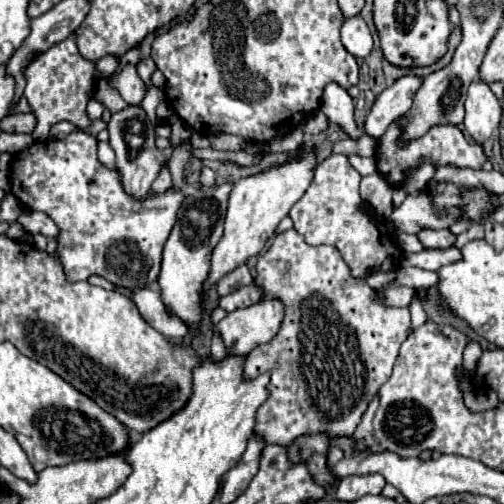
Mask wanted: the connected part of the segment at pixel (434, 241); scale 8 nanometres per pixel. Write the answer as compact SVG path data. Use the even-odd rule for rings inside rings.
M422 228L418 232L418 238L424 248L448 248L456 242L456 234L452 234L448 228L442 228L442 230Z

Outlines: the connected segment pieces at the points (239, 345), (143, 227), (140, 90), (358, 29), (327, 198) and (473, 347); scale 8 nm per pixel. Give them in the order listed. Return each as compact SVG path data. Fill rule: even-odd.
M276 298L260 300L252 306L230 312L216 324L216 332L234 354L248 354L254 346L266 344L278 334L284 318L284 306Z
M76 130L76 132L68 134L66 138L48 138L44 142L34 142L28 150L22 150L20 154L14 156L10 174L12 174L12 194L28 210L42 210L58 224L60 236L58 236L56 254L60 256L60 260L64 264L64 272L72 282L86 280L92 274L100 274L116 286L136 290L136 288L146 288L158 280L162 248L176 222L176 212L184 200L182 190L178 190L178 188L168 188L166 192L150 190L148 196L150 194L168 194L168 202L152 202L152 204L148 204L146 210L144 208L134 210L134 212L122 210L122 208L130 206L130 200L136 200L140 204L144 200L126 194L126 190L122 188L122 176L118 174L118 170L102 168L102 162L98 160L96 148L94 148L94 136L90 136L82 130Z
M126 64L118 74L110 74L106 78L108 86L114 88L128 104L140 104L146 92L146 86L142 78L138 76L138 70L134 64Z
M362 16L346 18L342 24L342 44L354 58L366 58L372 50L372 34Z
M330 154L322 164L318 164L316 172L314 172L314 182L312 186L306 190L306 194L292 206L290 210L290 218L294 220L294 230L298 234L304 236L304 240L310 246L320 246L320 244L332 244L338 248L338 252L342 254L344 262L348 264L350 272L354 278L368 278L374 272L390 272L390 270L398 270L400 268L400 260L402 260L402 252L396 244L396 236L394 236L394 248L390 248L392 244L392 228L388 226L386 220L382 220L378 214L374 214L372 210L368 212L368 208L364 206L362 198L360 198L360 172L348 162L348 158L344 154Z
M470 342L470 344L466 346L466 350L464 350L464 364L470 366L470 368L472 368L472 364L474 364L474 368L476 368L476 362L478 362L480 354L482 354L482 348L480 348L478 344ZM474 360L476 360L476 362L474 362Z

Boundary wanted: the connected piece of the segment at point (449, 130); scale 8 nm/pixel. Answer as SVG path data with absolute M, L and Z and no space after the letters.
M396 118L388 130L378 138L378 146L376 146L376 168L378 174L392 186L392 188L400 188L408 176L420 168L422 164L432 164L434 168L440 166L454 166L454 168L474 168L480 170L484 166L484 162L488 160L482 144L470 140L464 136L464 132L458 126L432 126L422 138L414 138L414 142L404 142L404 146L400 146L398 142L402 140L402 118Z

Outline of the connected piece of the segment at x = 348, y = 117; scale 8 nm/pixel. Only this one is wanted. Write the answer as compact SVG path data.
M330 82L324 88L320 110L328 116L328 120L336 122L344 132L348 132L350 138L360 138L364 134L362 128L356 128L352 120L354 100L346 90L342 90L342 86L338 86L338 82Z

